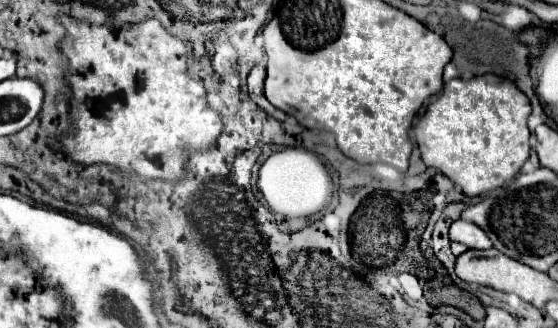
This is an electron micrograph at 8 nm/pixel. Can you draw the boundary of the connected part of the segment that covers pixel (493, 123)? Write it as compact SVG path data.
M492 73L472 77L470 81L452 79L444 85L442 95L434 103L428 105L426 113L412 127L412 137L422 151L422 161L428 167L440 169L450 181L460 185L468 197L474 197L484 191L502 187L520 171L520 167L528 159L530 131L528 131L526 121L528 121L530 111L532 107L530 107L528 97L510 79L504 79Z

